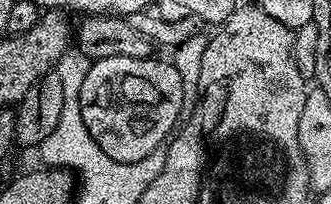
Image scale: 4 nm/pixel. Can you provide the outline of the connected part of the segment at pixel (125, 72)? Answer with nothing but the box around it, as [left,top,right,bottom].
[80,57,186,163]

